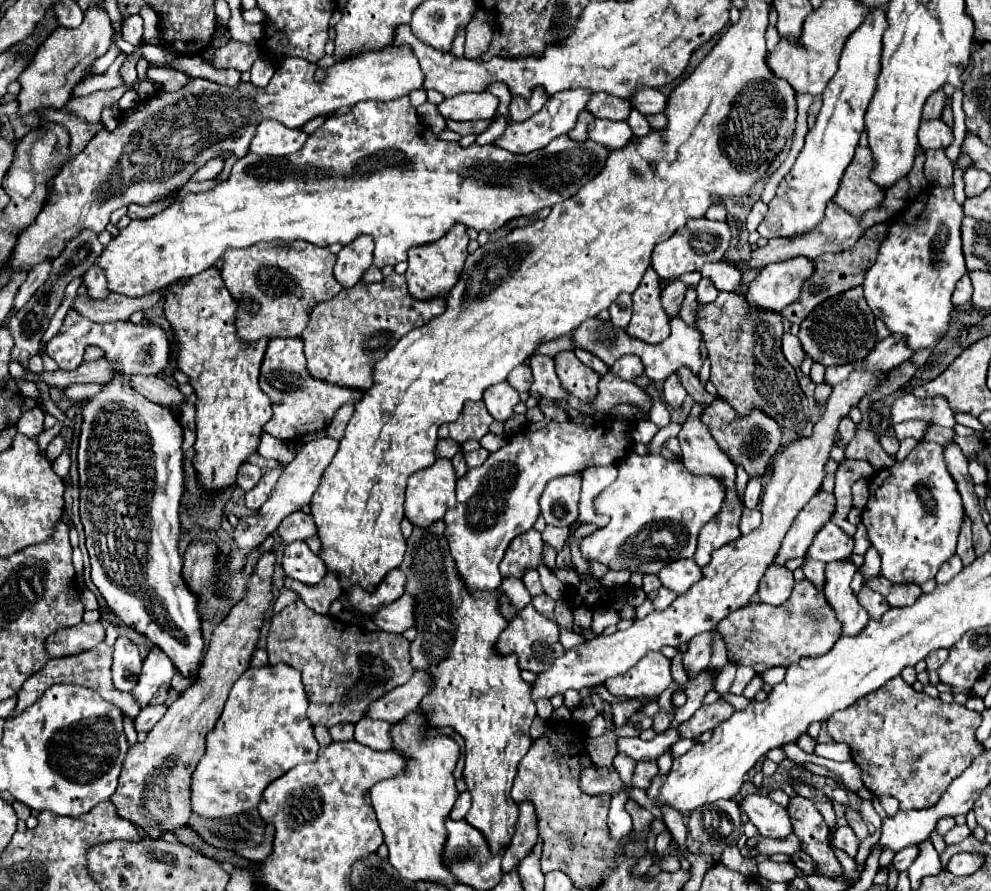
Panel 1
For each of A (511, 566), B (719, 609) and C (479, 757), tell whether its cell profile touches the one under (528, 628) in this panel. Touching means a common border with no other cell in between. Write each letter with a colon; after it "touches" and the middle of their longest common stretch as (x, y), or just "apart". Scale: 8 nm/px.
A: apart
B: touches (551, 662)
C: touches (508, 653)

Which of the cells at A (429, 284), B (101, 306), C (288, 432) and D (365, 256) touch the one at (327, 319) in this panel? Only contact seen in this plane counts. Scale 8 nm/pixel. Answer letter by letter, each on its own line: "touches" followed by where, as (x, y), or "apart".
A: touches (419, 298)
B: apart
C: touches (322, 379)
D: touches (349, 286)

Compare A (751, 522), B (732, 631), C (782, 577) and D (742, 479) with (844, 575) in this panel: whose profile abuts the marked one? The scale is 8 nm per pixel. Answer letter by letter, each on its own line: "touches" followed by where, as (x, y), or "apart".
A: apart
B: touches (833, 611)
C: apart
D: apart

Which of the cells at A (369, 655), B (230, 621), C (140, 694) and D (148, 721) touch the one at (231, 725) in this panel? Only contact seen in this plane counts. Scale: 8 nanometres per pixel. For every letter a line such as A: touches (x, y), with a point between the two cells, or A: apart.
A: touches (302, 684)
B: touches (205, 739)
C: apart
D: apart

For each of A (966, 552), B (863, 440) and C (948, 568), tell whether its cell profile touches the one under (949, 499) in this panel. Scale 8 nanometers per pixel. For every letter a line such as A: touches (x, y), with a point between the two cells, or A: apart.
A: touches (959, 533)
B: touches (885, 467)
C: touches (942, 564)

